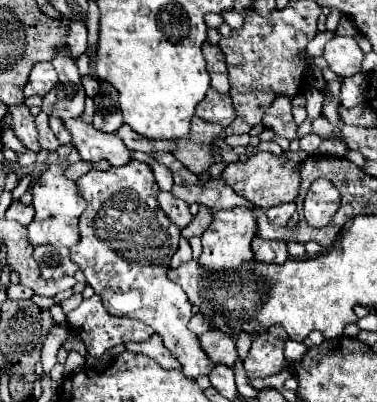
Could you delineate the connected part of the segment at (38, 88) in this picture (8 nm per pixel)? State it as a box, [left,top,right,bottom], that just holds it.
[25,63,57,97]

